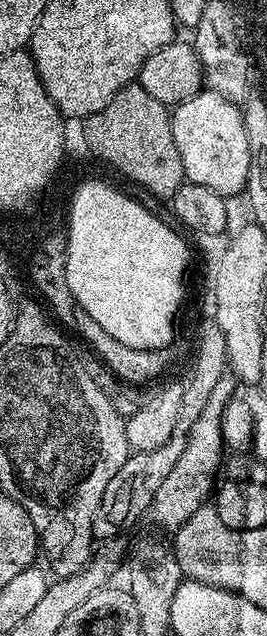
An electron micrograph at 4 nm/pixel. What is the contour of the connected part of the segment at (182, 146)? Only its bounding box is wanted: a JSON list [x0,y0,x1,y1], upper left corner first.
[171,90,251,198]

